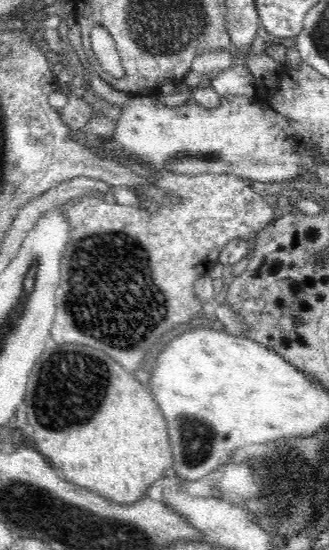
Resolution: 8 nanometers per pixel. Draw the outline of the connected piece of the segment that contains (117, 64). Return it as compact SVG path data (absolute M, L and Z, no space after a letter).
M96 24L92 28L91 46L99 67L110 72L114 78L121 78L125 74L120 54L117 52L116 42L106 27Z

